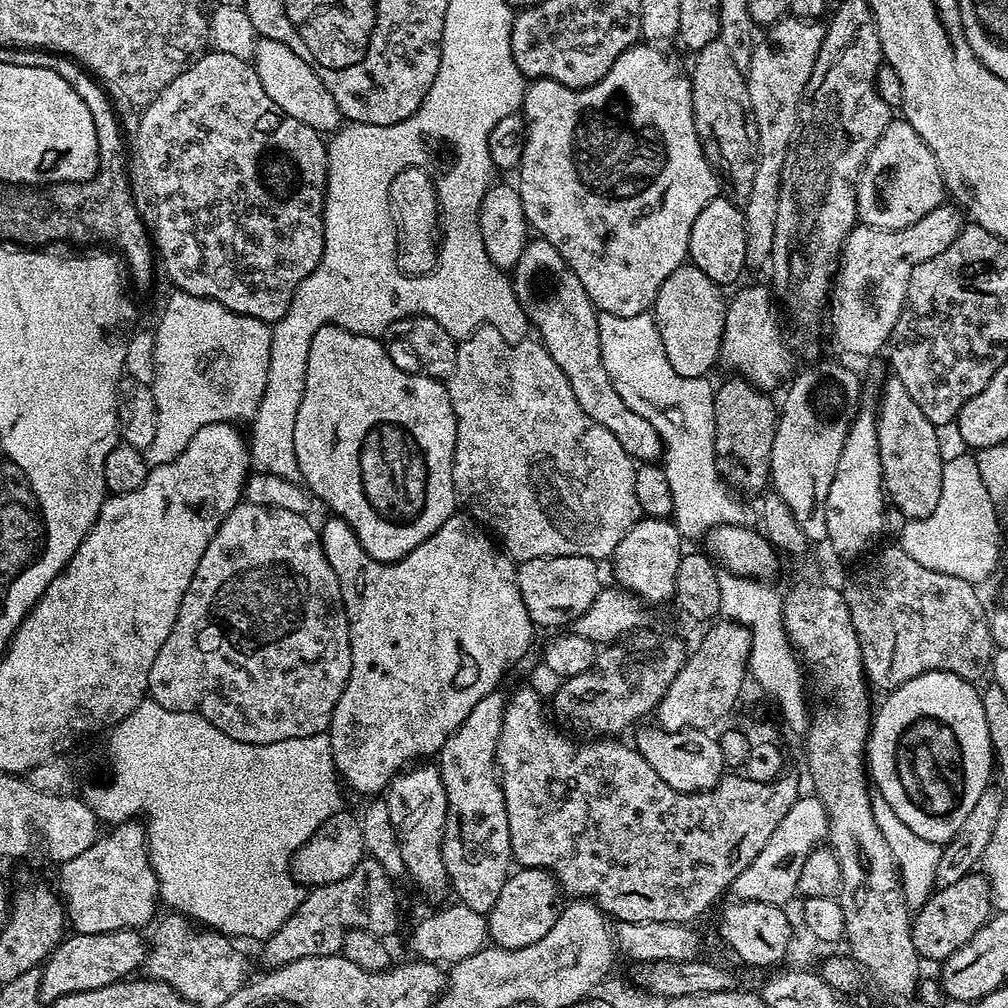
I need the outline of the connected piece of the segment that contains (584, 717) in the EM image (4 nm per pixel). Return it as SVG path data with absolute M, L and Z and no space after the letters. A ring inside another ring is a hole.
M637 630L615 642L609 643L609 648L601 647L596 653L596 662L590 670L582 670L582 674L567 677L561 683L555 696L551 697L550 708L558 715L568 715L580 728L589 728L604 738L612 738L617 734L624 734L628 727L631 729L639 716L651 713L660 704L660 699L666 694L670 682L682 670L686 659L686 647L676 636L667 636L664 632L648 632Z

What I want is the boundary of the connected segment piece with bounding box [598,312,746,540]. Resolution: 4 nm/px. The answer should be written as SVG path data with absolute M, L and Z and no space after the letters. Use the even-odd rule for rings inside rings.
M600 312L598 315L598 334L600 335L600 349L602 350L602 366L606 374L610 374L610 382L614 390L634 410L634 414L642 414L654 430L658 430L660 441L670 453L676 452L676 472L674 471L674 510L671 519L680 532L681 537L692 540L707 537L711 528L720 524L745 523L744 504L739 495L729 488L728 483L720 477L714 454L714 384L711 379L682 378L674 366L670 366L670 358L666 358L666 350L662 346L662 338L658 334L655 315L643 312L634 318L618 318L614 314Z

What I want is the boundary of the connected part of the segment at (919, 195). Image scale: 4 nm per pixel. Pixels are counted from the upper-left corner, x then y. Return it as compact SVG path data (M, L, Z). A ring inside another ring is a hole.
M903 118L889 120L886 130L878 138L878 142L870 150L864 168L860 172L860 180L856 183L856 215L860 224L869 224L871 228L905 228L930 214L940 204L945 203L946 189L940 173L940 166L930 146Z

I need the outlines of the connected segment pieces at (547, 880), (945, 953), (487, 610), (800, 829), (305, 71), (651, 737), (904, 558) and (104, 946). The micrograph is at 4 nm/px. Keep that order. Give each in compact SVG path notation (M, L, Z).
M517 867L502 886L498 902L486 913L491 943L498 948L521 948L546 938L562 911L559 896L562 896L562 889L549 872Z
M973 872L946 888L937 889L913 915L911 937L914 948L925 961L943 962L974 936L992 914L990 884L986 877Z
M467 514L452 515L437 532L430 534L430 538L426 538L426 542L422 542L414 550L410 550L410 554L406 554L401 560L389 561L370 558L370 554L366 554L366 550L362 550L362 542L358 542L354 530L345 520L334 515L329 515L327 519L328 521L324 525L322 523L319 525L318 531L322 550L326 554L326 562L330 562L334 574L338 574L338 586L342 590L342 602L346 610L350 646L352 647L350 678L346 682L346 690L342 690L342 698L338 698L338 706L334 706L332 725L328 727L327 734L330 738L337 777L347 787L349 784L356 792L380 794L387 789L401 770L407 769L409 765L421 758L435 757L439 753L440 747L446 742L446 738L450 738L453 730L462 726L462 722L466 722L470 710L474 710L474 706L478 706L478 702L482 702L482 698L486 698L486 694L497 691L499 684L496 683L507 674L508 668L514 667L527 654L528 647L532 644L534 625L526 610L526 602L522 602L522 594L518 590L517 565L497 547L493 537L471 516Z
M815 794L801 795L794 806L790 806L786 818L778 822L778 827L774 829L774 834L770 834L766 846L762 846L762 854L758 854L758 858L754 858L754 862L750 862L750 866L746 866L746 870L734 878L731 891L736 892L735 899L787 905L787 900L797 895L798 874L802 874L806 858L828 839L828 812L820 797Z
M257 39L254 67L266 94L270 94L270 102L278 106L290 118L298 118L306 126L321 134L332 134L341 127L342 117L338 110L338 102L334 102L334 94L326 90L322 78L290 46L273 40Z
M659 726L635 729L634 747L637 752L654 766L654 774L679 792L706 792L720 783L720 777L725 775L726 765L722 758L720 741L711 731L703 728L684 728L680 732L665 732Z
M899 546L884 548L869 564L864 564L848 580L848 585L843 585L842 591L846 598L846 606L850 610L850 618L854 622L854 630L858 634L858 646L862 650L862 662L864 663L864 675L873 689L881 688L881 693L893 692L898 686L910 682L910 678L918 678L918 674L927 672L949 672L958 674L963 680L979 681L979 676L989 671L994 653L994 641L992 638L992 625L990 623L989 609L984 609L980 601L977 585L971 584L969 580L954 578L954 574L942 574L938 570L930 570L922 566L922 562L914 562L910 554Z
M123 928L117 932L106 934L65 935L60 945L53 950L44 962L40 974L40 999L51 1006L58 998L75 992L98 990L102 986L116 984L119 980L127 980L137 967L143 965L146 955L146 940L140 937L139 931Z

